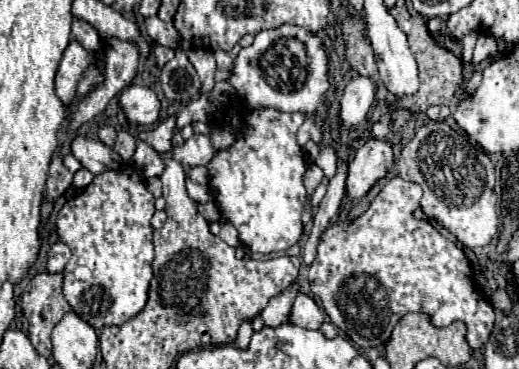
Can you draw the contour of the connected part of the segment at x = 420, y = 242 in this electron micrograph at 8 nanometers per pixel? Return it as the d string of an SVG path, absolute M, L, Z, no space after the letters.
M394 177L376 195L366 213L352 221L332 223L324 231L318 245L318 255L310 265L308 281L312 285L312 293L320 297L332 323L358 347L382 347L390 339L394 325L406 313L420 311L430 315L430 321L436 327L446 327L452 321L464 321L468 325L466 339L472 349L478 349L484 345L494 327L494 309L490 301L486 301L474 287L470 261L456 241L444 237L432 223L414 217L414 211L420 207L420 199L422 189L416 183Z

